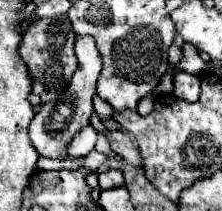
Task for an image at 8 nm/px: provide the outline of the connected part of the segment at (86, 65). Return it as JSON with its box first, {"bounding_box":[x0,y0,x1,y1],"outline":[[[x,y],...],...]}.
{"bounding_box":[30,38,102,158],"outline":[[[92,38],[76,40],[76,56],[78,56],[78,68],[76,68],[76,74],[72,76],[70,86],[64,90],[64,94],[56,102],[44,102],[40,112],[36,112],[30,122],[30,142],[42,158],[66,158],[68,156],[66,150],[72,138],[84,126],[88,126],[88,120],[92,114],[92,96],[96,92],[96,80],[102,70],[102,60]]]}

